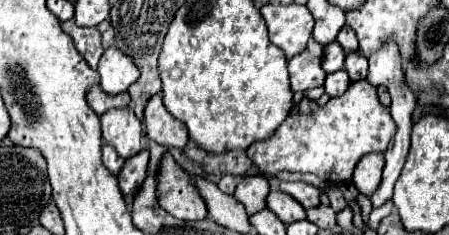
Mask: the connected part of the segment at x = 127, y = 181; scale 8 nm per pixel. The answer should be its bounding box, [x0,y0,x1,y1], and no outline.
[119,149,149,195]

